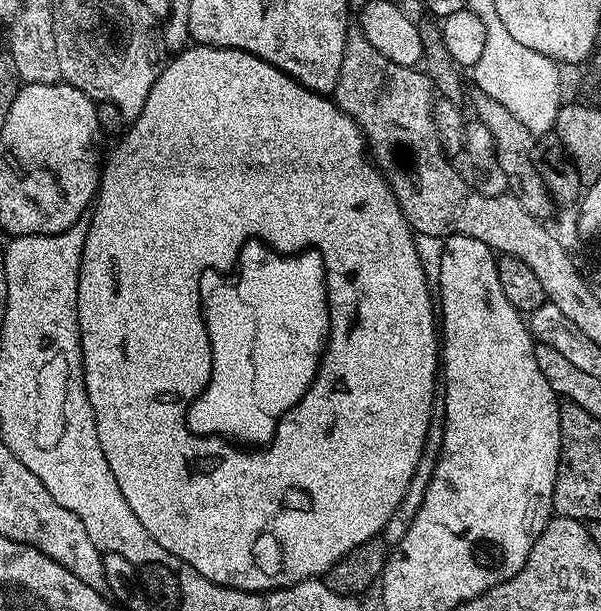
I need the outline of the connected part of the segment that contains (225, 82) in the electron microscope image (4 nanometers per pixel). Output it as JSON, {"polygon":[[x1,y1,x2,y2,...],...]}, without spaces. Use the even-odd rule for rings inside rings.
{"polygon":[[200,42,195,46,185,48,182,52,175,53,160,69,158,82,154,82,153,88,150,89,150,98,146,98,146,106,142,106,142,114,138,114,135,120,131,121,130,127,119,137,119,140,120,145,113,150,112,157,106,160,100,174,100,186,96,193,94,207,90,212,88,233,82,250,80,277,78,278,78,302,76,303,86,394,90,398,90,406,94,410,94,418,98,426,98,442,102,442,102,454,106,454,106,462,110,462,110,470,118,482,118,490,122,490,126,502,130,502,130,510,134,510,138,522,142,522,142,526,146,526,146,534,150,534,150,538,154,538,154,542,158,542,160,548,174,550,174,556,181,560,179,562,181,565,198,570,198,574,202,574,202,578,210,578,210,582,221,584,227,588,241,588,244,592,273,592,275,588,288,588,297,580,323,577,343,556,350,554,350,550,362,546,367,540,377,539,383,533,389,518,398,510,402,498,406,498,407,486,414,477,419,459,422,458,422,450,432,417,432,406,438,398,438,373,442,368,442,340,438,335,438,308,434,303,433,289,432,292,428,289,430,287,429,278,422,270,422,264,418,258,416,236,408,224,407,218,402,214,392,193,392,188,384,179,384,173,366,155,366,141,364,135,360,133,360,127,339,108,335,99,319,92,311,92,309,88,302,86,297,80,274,67,273,64,268,64,262,58,244,52,240,48,217,46,212,42],[249,242,259,242,264,246,269,244,267,247,279,252,281,257,311,252,320,259,320,276,324,276,324,340,320,340,320,352,316,352,316,368,312,368,314,382,309,382,304,387,304,392,300,392,300,396,296,396,296,400,292,400,292,404,288,404,288,408,284,408,284,412,280,412,280,417,274,418,272,436,268,436,268,440,240,440,240,436,228,436,228,432,196,432,196,428,192,428,192,420,188,420,188,416,192,416,192,408,196,408,196,404,200,404,200,400,204,400,204,396,208,396,208,388,212,388,212,376,216,376,216,348,212,348,212,328,208,328,208,308,204,308,204,284,212,284,212,280,243,281,244,251,242,246]]}

